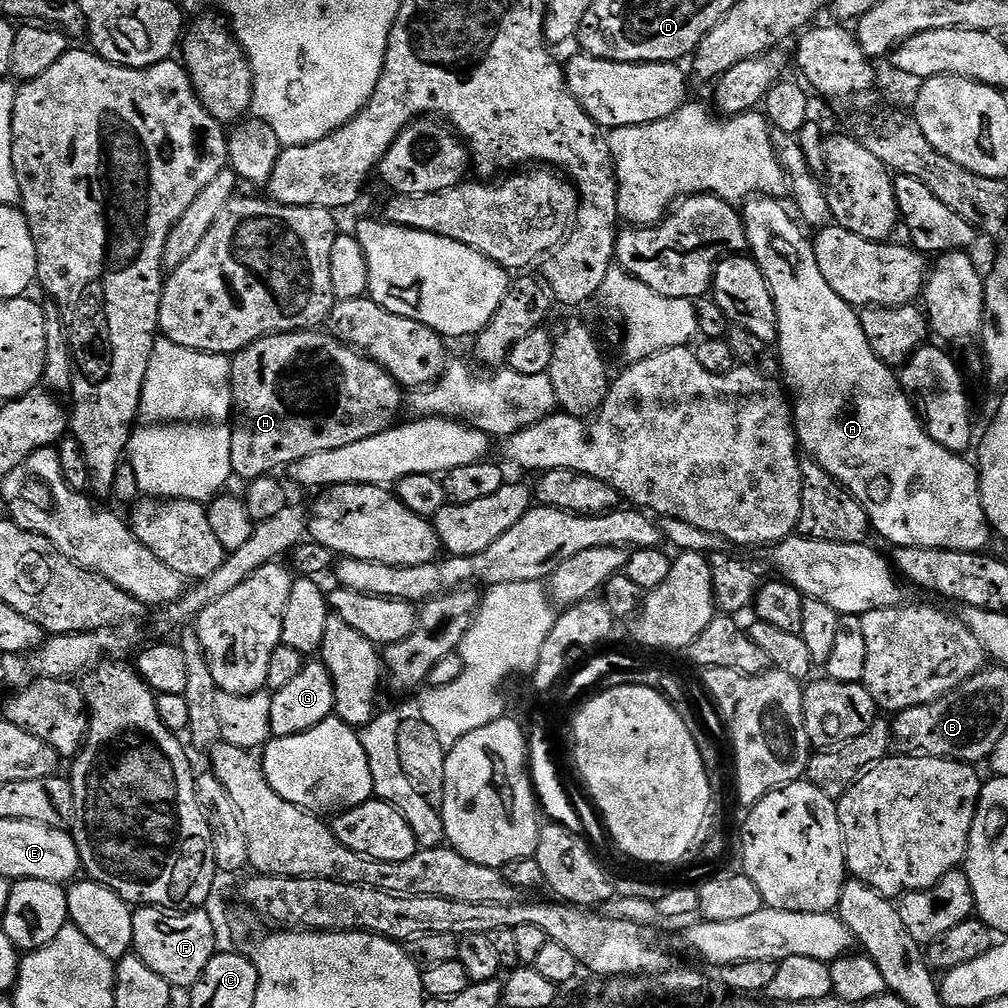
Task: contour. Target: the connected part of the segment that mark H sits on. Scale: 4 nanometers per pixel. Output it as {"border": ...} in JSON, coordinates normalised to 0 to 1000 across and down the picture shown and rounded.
{"border":[[[324,327],[273,329],[233,350],[229,359],[232,412],[228,458],[231,471],[239,477],[269,471],[274,464],[284,464],[315,446],[335,446],[359,438],[359,435],[371,435],[371,431],[379,431],[394,420],[399,386],[393,376]]]}

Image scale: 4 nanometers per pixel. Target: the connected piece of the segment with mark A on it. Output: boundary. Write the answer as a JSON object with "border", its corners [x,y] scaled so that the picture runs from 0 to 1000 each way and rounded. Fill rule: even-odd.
{"border":[[[747,194],[737,199],[736,213],[744,253],[756,268],[768,296],[772,356],[777,380],[788,402],[793,443],[856,502],[864,527],[882,536],[885,542],[976,548],[986,529],[974,506],[969,461],[956,456],[960,454],[951,448],[931,442],[917,428],[909,406],[893,384],[890,370],[863,347],[852,309],[823,288],[815,268],[812,268],[806,238],[798,235],[799,227],[774,202],[777,201],[765,194]]]}

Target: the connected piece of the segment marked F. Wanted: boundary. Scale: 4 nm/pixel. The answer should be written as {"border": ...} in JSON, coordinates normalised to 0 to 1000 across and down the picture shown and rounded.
{"border":[[[150,899],[136,900],[131,906],[131,914],[133,915],[131,939],[134,947],[138,948],[149,962],[153,962],[153,965],[169,976],[172,981],[189,982],[196,974],[196,970],[200,970],[200,962],[204,962],[208,950],[216,943],[214,917],[204,906],[205,904],[202,903],[164,903]]]}

